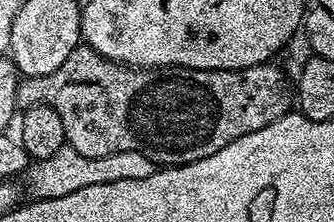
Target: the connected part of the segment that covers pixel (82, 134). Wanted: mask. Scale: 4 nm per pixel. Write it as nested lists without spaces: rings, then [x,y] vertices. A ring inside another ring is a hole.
[[[79,44],[77,49],[60,63],[56,71],[47,77],[32,77],[23,80],[18,86],[18,104],[22,107],[36,105],[50,105],[64,119],[64,131],[66,132],[66,144],[71,149],[80,151],[80,155],[89,157],[103,157],[112,155],[120,151],[140,151],[149,161],[153,161],[155,166],[169,167],[172,165],[187,165],[196,159],[204,159],[208,155],[216,155],[220,147],[228,147],[240,135],[248,135],[252,131],[260,131],[260,127],[268,127],[268,123],[276,123],[286,113],[291,112],[292,106],[296,101],[296,93],[292,88],[292,81],[285,77],[280,70],[274,66],[274,63],[257,65],[256,67],[244,67],[243,69],[186,69],[182,65],[168,65],[165,67],[155,67],[153,69],[144,69],[133,65],[123,65],[116,61],[110,61],[104,55],[100,55],[91,49],[89,45]]]

